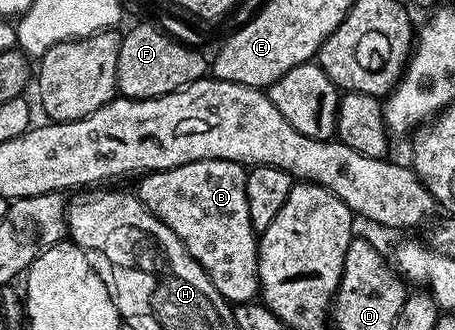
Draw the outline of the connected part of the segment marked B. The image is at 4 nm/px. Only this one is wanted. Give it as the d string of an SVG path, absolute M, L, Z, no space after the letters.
M195 161L141 176L138 196L190 251L210 283L233 306L252 303L260 292L258 230L250 223L245 166L236 161Z

